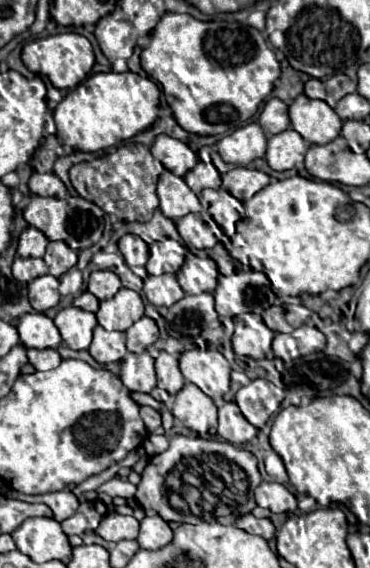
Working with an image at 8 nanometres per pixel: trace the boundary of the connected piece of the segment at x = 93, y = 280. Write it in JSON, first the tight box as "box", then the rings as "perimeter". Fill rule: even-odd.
{"box":[88,271,122,301],"perimeter":[[[94,271],[88,281],[88,291],[96,295],[100,301],[114,297],[120,287],[122,283],[114,271]]]}

